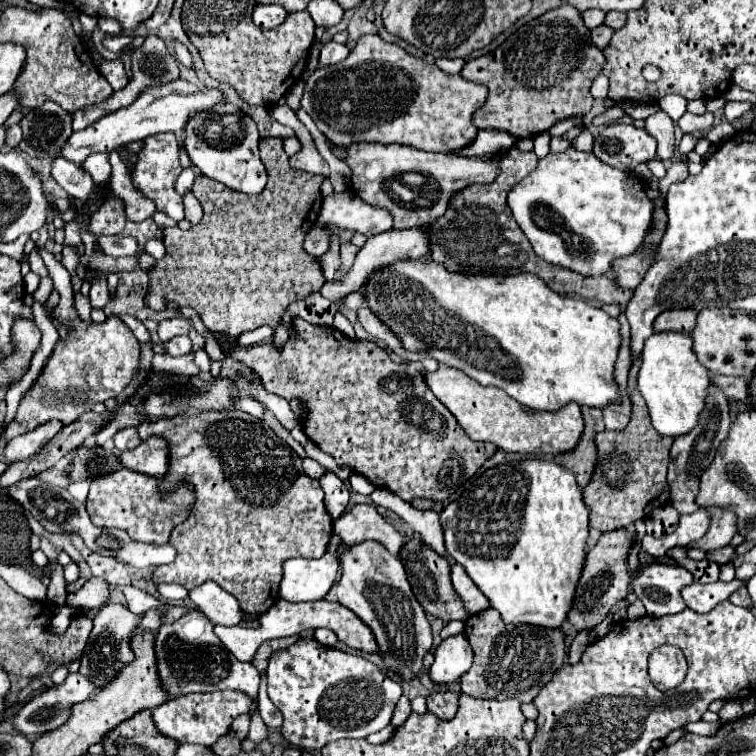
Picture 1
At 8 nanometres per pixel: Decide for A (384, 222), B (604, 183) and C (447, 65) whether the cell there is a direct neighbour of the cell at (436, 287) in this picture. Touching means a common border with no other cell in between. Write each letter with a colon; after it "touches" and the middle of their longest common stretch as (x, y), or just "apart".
A: apart
B: apart
C: apart

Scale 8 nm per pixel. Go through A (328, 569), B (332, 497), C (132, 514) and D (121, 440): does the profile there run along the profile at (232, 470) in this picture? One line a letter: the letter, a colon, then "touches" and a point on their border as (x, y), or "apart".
A: touches (292, 558)
B: touches (323, 500)
C: touches (192, 504)
D: touches (138, 433)

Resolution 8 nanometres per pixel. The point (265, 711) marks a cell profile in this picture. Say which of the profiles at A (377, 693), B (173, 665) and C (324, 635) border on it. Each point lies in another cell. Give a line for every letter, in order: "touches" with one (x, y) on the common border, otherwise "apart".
A: touches (273, 702)
B: touches (258, 688)
C: apart

